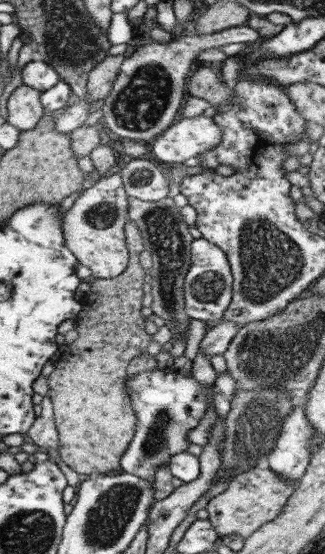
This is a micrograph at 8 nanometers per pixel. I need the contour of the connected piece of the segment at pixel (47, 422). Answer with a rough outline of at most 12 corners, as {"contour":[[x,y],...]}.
{"contour":[[43,397],[41,412],[26,430],[37,449],[58,450],[53,404]]}

